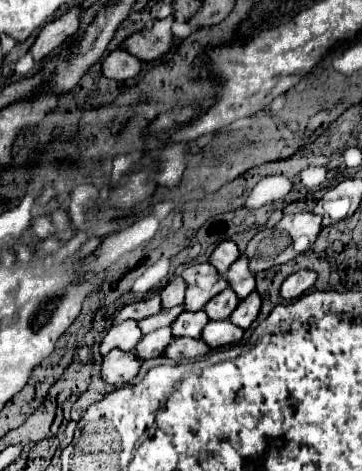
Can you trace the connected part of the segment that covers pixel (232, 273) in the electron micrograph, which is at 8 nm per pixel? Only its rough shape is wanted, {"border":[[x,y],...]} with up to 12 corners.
{"border":[[239,257],[225,273],[241,299],[255,291],[255,275],[247,257]]}

